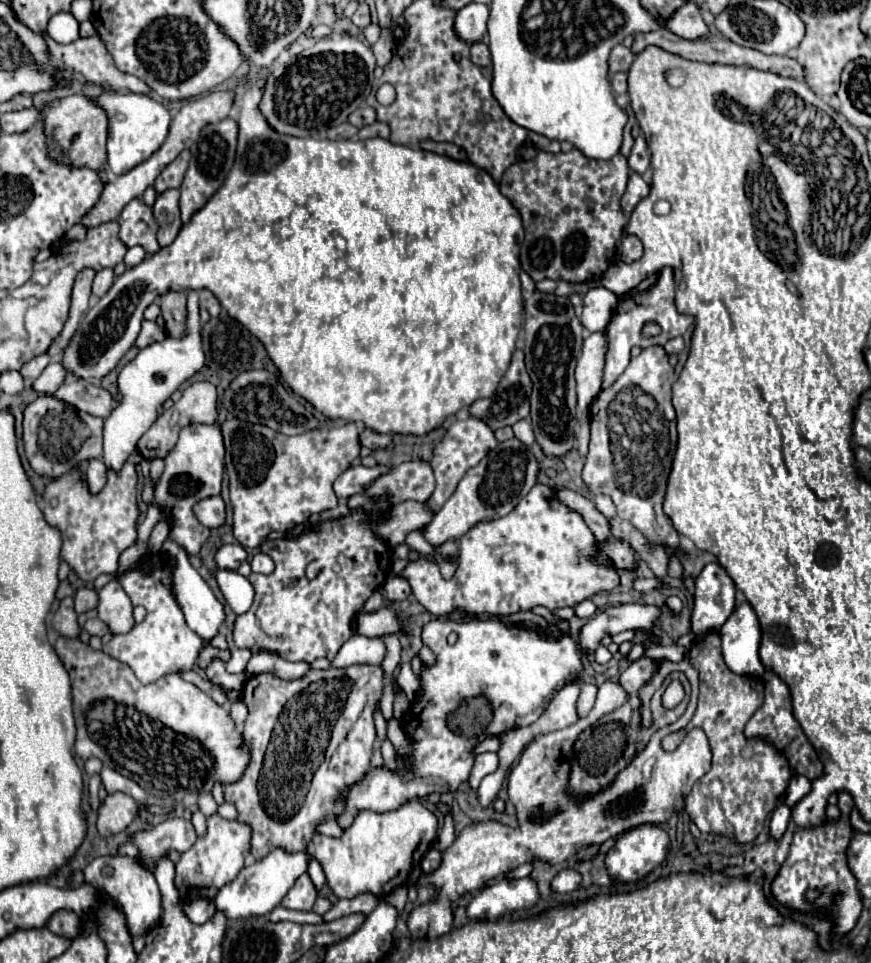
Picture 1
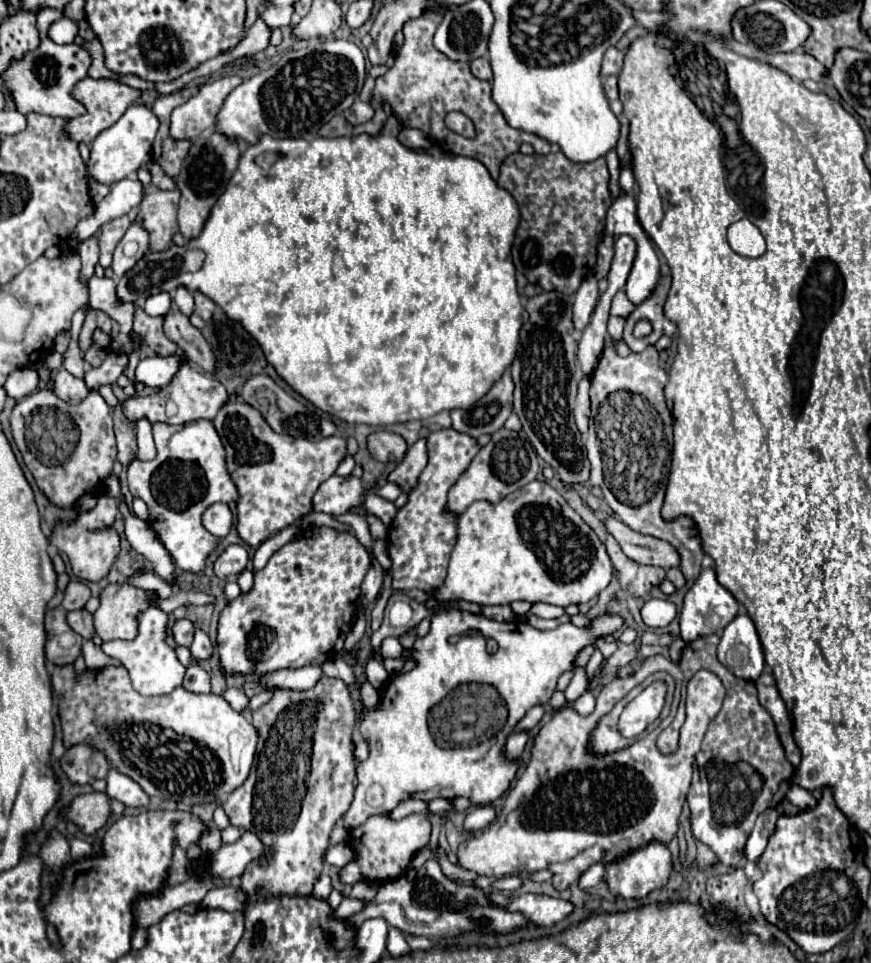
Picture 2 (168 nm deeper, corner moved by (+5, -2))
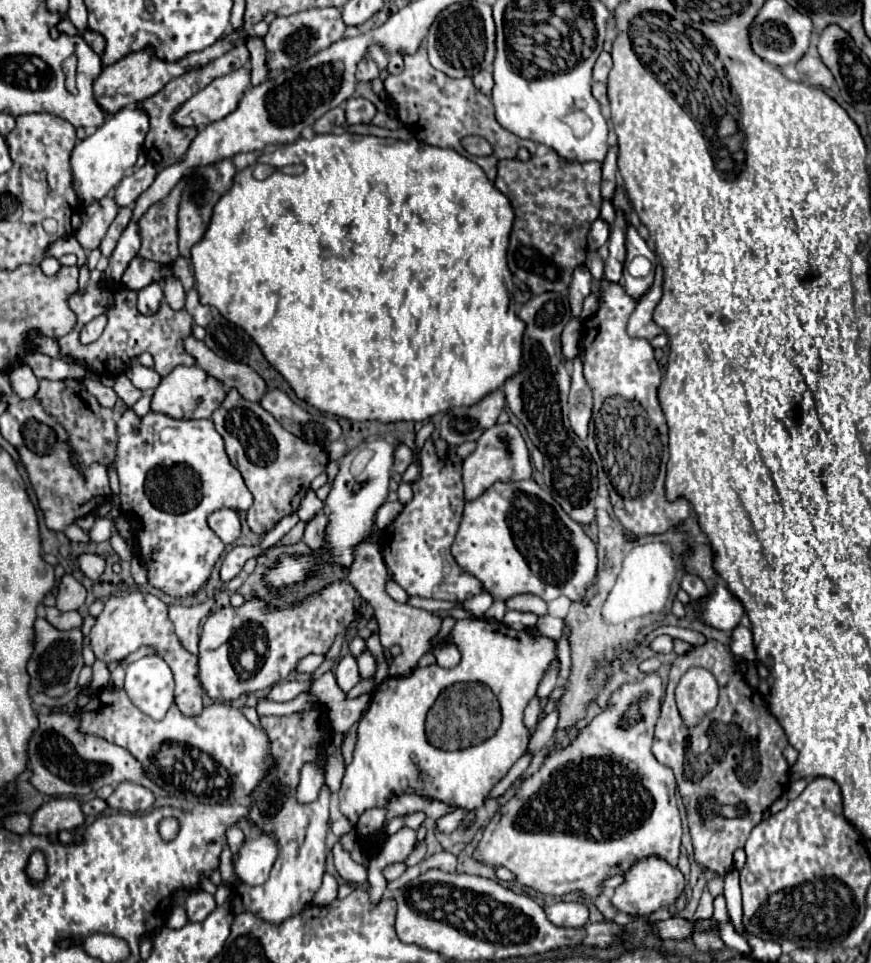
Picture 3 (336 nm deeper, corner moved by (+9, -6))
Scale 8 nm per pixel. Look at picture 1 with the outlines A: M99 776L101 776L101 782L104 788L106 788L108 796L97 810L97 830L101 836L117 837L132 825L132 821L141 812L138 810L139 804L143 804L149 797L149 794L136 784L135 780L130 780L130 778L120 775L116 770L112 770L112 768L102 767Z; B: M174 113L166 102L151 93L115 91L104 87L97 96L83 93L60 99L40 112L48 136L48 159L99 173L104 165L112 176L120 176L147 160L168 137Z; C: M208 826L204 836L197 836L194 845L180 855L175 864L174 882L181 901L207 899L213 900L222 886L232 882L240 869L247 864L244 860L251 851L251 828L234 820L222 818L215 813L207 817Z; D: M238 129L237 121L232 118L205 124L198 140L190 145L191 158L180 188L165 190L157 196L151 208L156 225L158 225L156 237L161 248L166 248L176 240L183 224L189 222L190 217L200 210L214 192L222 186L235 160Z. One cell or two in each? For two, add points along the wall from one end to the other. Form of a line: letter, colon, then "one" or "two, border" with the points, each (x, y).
A: two, border (108, 795), (115, 791), (122, 791), (139, 803)
B: two, border (93, 97), (92, 101), (104, 112), (107, 120), (105, 141), (107, 164)
C: one
D: two, border (179, 189), (178, 208), (183, 223)

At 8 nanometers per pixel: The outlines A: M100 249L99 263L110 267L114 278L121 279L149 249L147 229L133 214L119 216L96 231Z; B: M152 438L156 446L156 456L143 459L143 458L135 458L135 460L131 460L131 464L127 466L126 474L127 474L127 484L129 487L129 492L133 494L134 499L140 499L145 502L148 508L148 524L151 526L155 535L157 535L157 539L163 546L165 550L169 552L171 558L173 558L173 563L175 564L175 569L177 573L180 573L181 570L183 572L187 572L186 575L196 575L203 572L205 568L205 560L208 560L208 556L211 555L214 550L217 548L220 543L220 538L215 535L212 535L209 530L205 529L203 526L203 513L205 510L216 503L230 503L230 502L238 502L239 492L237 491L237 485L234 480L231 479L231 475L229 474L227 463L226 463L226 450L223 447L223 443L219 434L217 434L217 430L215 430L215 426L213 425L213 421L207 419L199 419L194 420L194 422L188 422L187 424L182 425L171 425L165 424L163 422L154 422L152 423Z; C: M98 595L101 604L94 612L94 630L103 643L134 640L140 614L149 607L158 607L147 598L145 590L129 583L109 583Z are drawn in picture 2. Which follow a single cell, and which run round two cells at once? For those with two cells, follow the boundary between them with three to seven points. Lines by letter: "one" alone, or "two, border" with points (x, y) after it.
A: two, border (133, 217), (114, 248), (110, 266)
B: one
C: one

